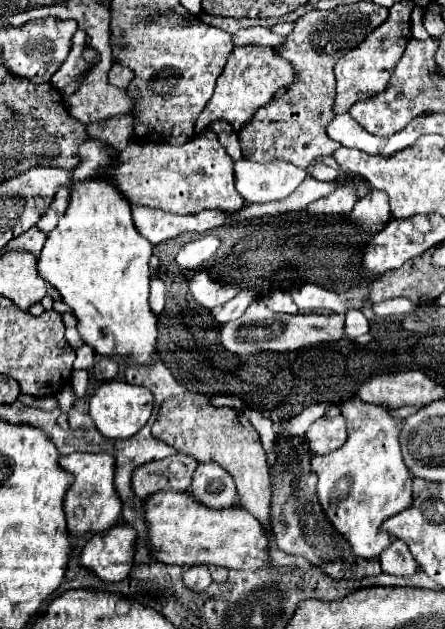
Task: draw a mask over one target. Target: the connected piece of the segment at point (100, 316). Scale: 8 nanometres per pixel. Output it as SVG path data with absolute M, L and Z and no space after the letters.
M88 136L86 140L82 140L76 148L76 156L78 156L78 166L74 168L74 180L72 180L72 186L70 186L70 202L68 202L68 208L62 216L62 220L58 222L58 226L48 234L48 240L38 256L38 272L40 276L50 282L52 286L58 288L60 296L62 296L62 302L68 304L74 312L74 316L78 318L78 330L80 330L80 336L86 344L90 344L96 352L100 354L126 354L126 356L134 356L136 362L140 364L148 364L152 354L156 352L156 338L158 338L158 332L156 332L156 314L150 310L150 304L148 304L148 282L150 282L150 272L148 272L148 262L150 262L150 256L152 256L152 244L140 236L140 232L134 228L134 222L132 222L132 204L126 200L126 196L122 196L122 192L118 192L118 186L110 180L110 168L116 168L118 166L118 154L110 154L110 144L106 144L104 140L100 138L94 138L94 136Z

